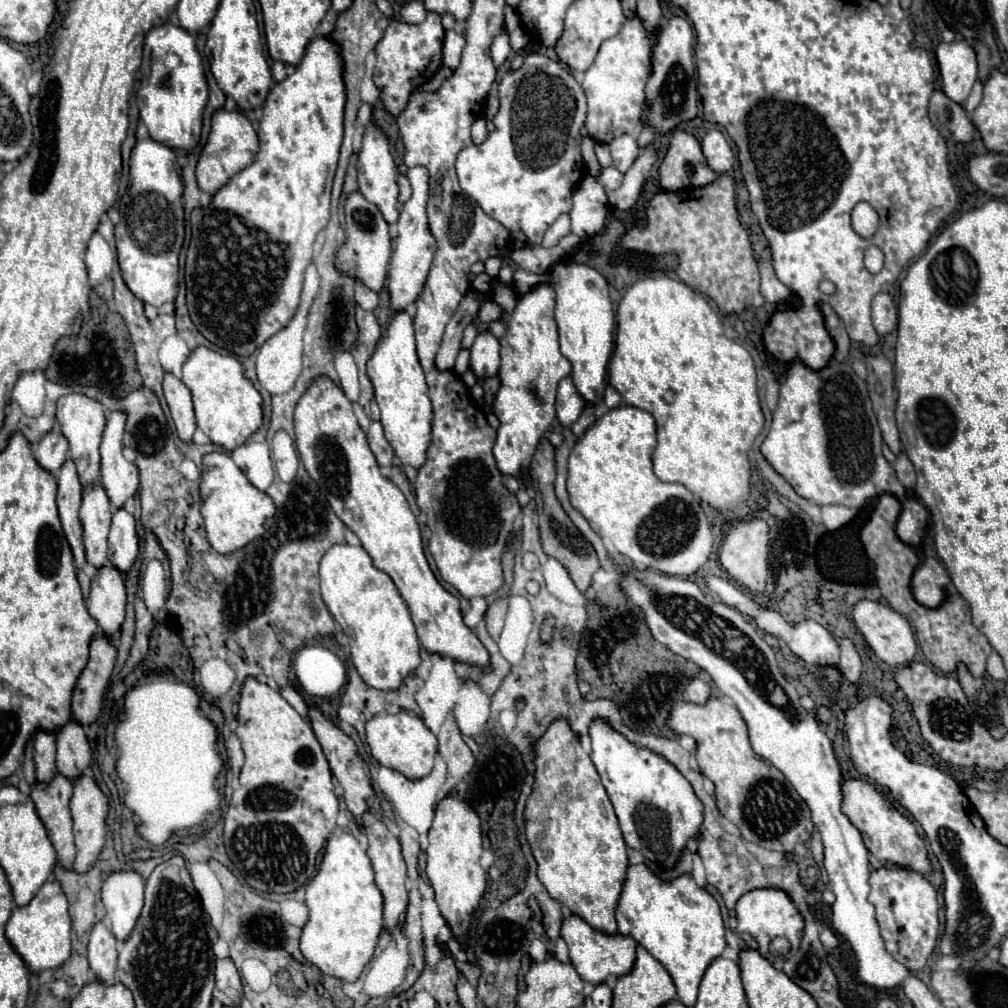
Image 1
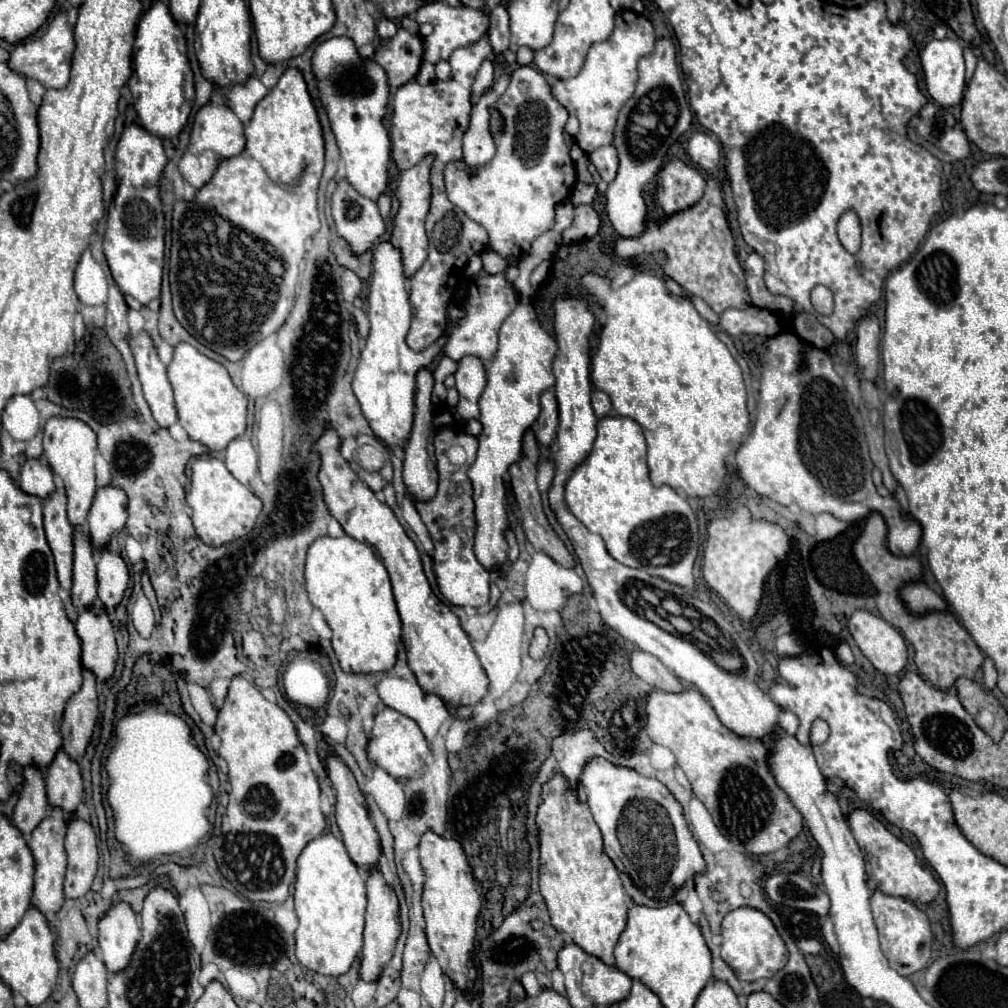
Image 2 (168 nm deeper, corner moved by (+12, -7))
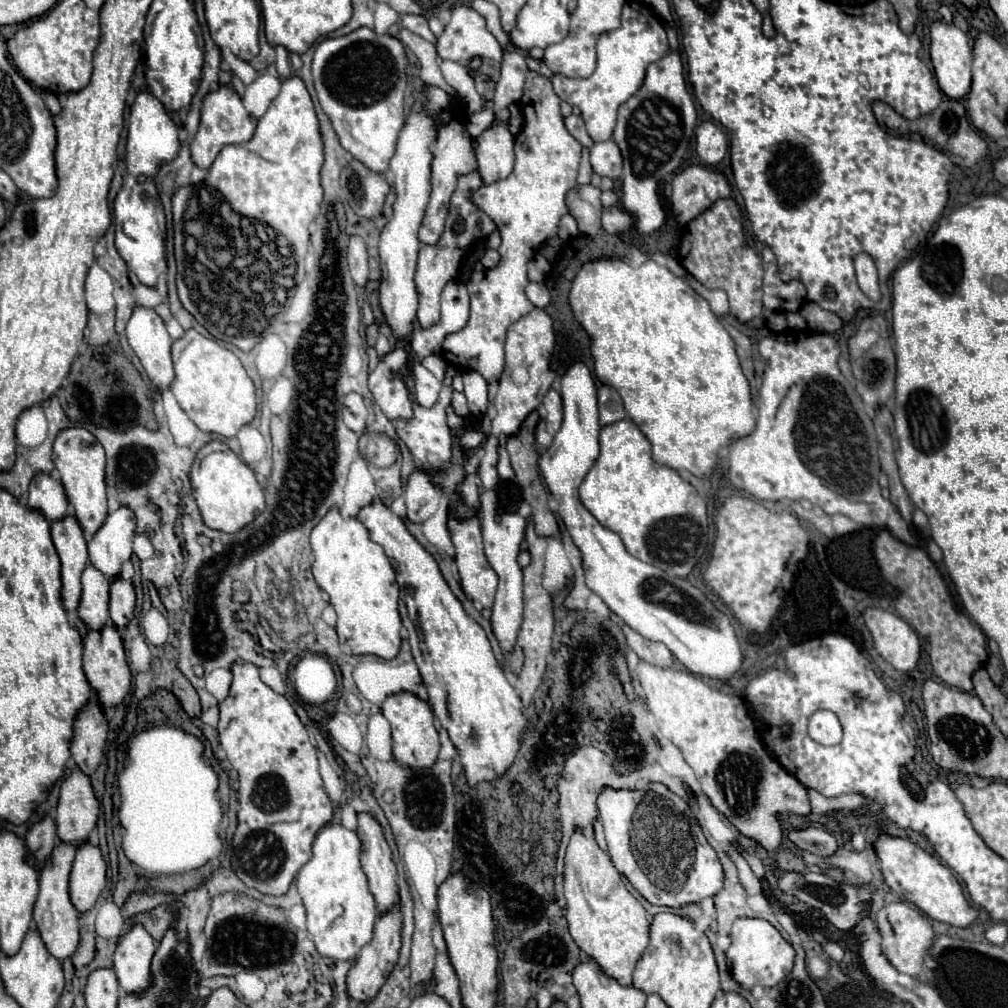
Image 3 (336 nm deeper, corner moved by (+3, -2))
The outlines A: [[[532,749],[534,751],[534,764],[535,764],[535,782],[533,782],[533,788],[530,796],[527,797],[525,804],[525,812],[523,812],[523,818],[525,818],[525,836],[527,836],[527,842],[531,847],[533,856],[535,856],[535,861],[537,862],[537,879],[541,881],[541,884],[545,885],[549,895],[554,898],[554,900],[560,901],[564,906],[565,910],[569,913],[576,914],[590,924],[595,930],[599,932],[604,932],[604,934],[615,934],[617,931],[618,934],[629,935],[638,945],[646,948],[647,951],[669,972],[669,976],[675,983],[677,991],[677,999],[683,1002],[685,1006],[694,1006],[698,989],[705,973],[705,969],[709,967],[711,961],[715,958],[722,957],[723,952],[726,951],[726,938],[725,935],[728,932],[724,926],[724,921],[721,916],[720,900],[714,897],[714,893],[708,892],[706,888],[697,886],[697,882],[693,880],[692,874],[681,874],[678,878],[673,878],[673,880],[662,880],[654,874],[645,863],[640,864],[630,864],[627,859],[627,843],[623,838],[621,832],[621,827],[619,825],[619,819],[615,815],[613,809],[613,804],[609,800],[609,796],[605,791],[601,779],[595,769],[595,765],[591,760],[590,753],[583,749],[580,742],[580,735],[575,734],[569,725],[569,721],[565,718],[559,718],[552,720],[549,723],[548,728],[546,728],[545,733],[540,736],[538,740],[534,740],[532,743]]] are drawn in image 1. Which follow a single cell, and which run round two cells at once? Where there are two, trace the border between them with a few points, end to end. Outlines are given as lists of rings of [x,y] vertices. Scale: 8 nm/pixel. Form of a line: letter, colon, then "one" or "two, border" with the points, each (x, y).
A: two, border (628, 864), (614, 910), (616, 930)

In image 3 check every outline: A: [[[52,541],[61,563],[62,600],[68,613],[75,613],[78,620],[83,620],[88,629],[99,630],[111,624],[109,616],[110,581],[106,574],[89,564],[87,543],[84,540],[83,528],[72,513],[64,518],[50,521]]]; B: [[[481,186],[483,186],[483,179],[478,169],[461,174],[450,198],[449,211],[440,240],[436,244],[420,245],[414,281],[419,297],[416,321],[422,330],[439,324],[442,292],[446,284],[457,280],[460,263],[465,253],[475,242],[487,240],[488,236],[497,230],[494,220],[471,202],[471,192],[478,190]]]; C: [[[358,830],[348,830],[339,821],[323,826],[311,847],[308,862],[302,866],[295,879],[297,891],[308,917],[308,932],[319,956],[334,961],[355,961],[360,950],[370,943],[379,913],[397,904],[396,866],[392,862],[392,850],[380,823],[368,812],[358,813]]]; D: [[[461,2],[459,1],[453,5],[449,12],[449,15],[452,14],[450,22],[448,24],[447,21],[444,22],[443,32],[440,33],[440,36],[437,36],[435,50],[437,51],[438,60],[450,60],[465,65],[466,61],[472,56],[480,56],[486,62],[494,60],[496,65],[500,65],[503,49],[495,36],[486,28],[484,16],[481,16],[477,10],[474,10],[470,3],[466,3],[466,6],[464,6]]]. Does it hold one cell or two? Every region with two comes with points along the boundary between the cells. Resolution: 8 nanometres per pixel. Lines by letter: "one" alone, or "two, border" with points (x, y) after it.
A: two, border (88, 563), (81, 572), (81, 590), (75, 612)
B: one
C: two, border (355, 831), (360, 843), (359, 862), (367, 878), (367, 886), (374, 898), (378, 913)
D: one

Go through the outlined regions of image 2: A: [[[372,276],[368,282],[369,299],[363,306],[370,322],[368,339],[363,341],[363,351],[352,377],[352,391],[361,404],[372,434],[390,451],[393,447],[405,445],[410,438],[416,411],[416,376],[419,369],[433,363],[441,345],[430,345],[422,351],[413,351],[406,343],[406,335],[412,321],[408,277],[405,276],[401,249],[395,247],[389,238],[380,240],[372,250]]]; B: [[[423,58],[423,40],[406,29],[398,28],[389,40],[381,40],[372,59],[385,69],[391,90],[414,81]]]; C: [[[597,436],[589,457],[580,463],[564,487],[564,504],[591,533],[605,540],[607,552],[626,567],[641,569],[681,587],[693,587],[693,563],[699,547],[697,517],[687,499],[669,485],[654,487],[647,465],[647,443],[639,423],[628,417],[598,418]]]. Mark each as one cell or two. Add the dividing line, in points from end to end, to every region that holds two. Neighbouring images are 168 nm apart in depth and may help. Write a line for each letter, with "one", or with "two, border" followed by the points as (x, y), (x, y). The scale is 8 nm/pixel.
A: one
B: one
C: one

